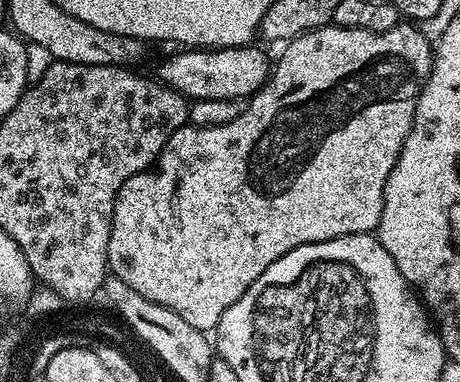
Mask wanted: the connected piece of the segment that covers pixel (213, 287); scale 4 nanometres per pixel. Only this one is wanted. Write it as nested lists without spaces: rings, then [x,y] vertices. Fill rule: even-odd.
[[[329,25],[307,31],[287,40],[280,60],[275,60],[270,71],[270,78],[255,95],[243,104],[242,110],[234,121],[226,121],[226,125],[213,127],[179,127],[166,141],[164,152],[156,160],[154,169],[149,169],[130,177],[122,185],[116,198],[112,214],[112,232],[108,246],[108,265],[110,271],[124,276],[132,283],[134,290],[142,294],[148,301],[156,302],[173,310],[187,324],[205,333],[215,332],[218,321],[234,301],[266,273],[266,269],[278,257],[290,253],[290,249],[298,249],[298,245],[321,243],[337,239],[343,235],[366,235],[375,232],[382,217],[382,201],[386,189],[386,177],[390,177],[390,169],[398,161],[402,153],[402,145],[412,128],[416,102],[420,96],[422,84],[432,72],[433,44],[424,36],[423,30],[416,25],[401,25],[389,31],[367,31],[366,29],[346,29]]]

